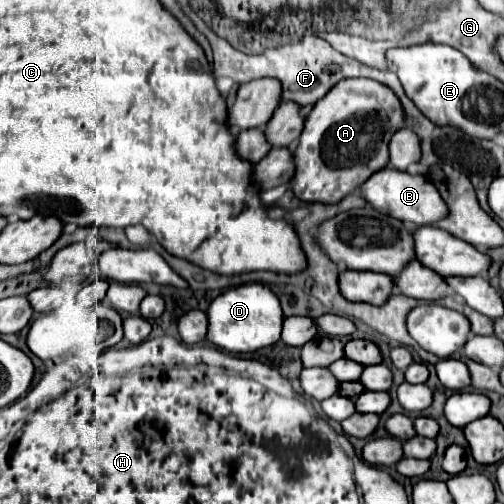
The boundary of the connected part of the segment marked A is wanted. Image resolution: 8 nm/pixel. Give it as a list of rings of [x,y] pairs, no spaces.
[[[343,79],[341,83],[337,83],[337,87],[333,87],[323,99],[313,105],[311,113],[305,119],[299,145],[293,149],[293,195],[305,203],[339,203],[345,195],[349,195],[365,179],[369,179],[373,171],[387,167],[387,143],[393,131],[397,131],[399,127],[403,127],[403,111],[401,103],[397,103],[397,97],[389,91],[389,87],[373,83],[371,79]]]

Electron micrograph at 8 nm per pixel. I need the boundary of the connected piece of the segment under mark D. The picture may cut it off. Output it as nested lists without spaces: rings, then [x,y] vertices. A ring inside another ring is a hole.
[[[253,283],[221,293],[209,305],[207,319],[209,319],[209,329],[207,329],[209,343],[227,353],[253,353],[261,347],[269,347],[279,341],[283,313],[279,299],[271,293],[271,289],[267,285]]]

